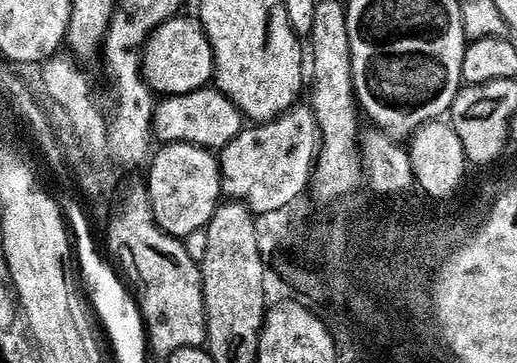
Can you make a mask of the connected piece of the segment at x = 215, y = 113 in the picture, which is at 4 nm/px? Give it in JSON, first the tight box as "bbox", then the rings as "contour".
{"bbox":[153,88,246,152],"contour":[[[216,88],[162,97],[153,111],[153,133],[158,143],[182,142],[201,146],[210,152],[220,152],[246,126],[246,119],[239,107]]]}

